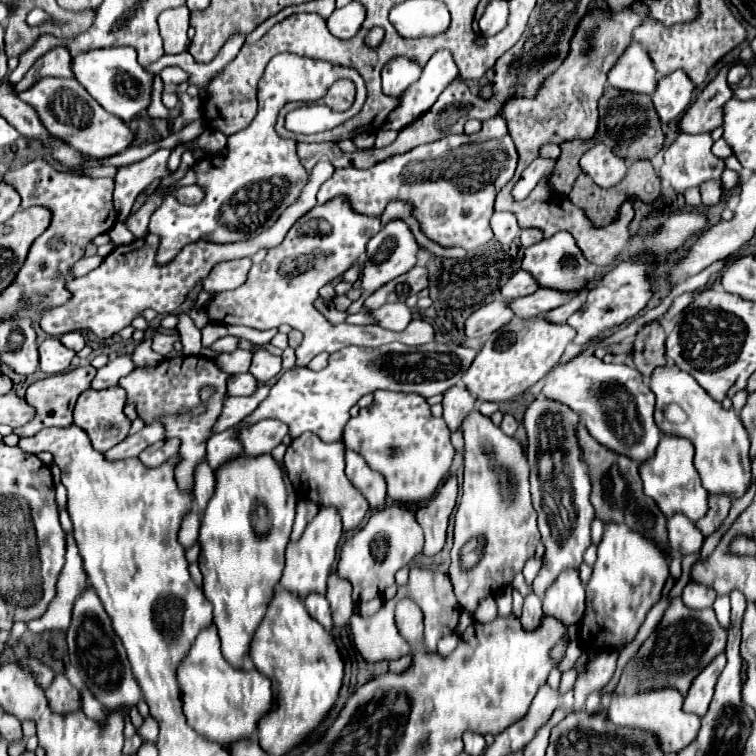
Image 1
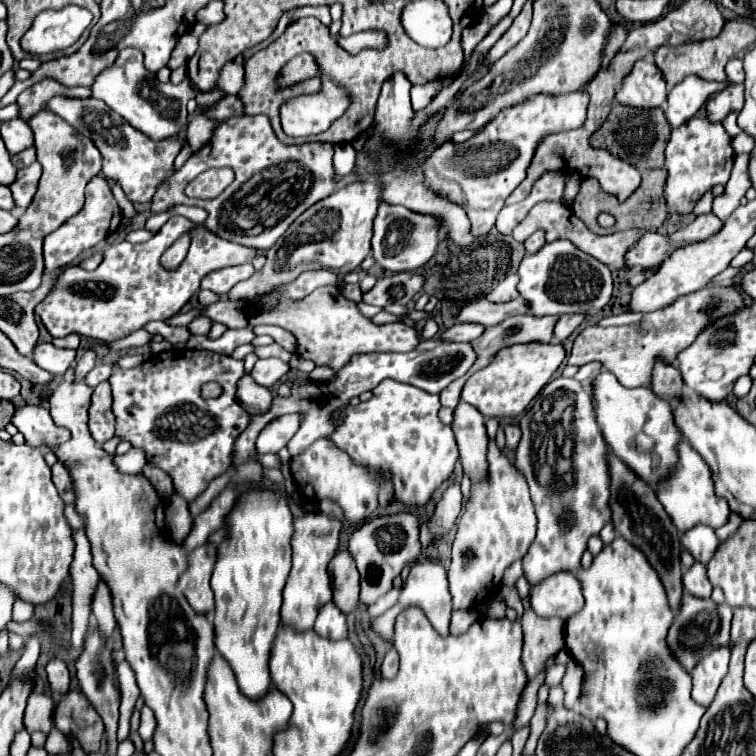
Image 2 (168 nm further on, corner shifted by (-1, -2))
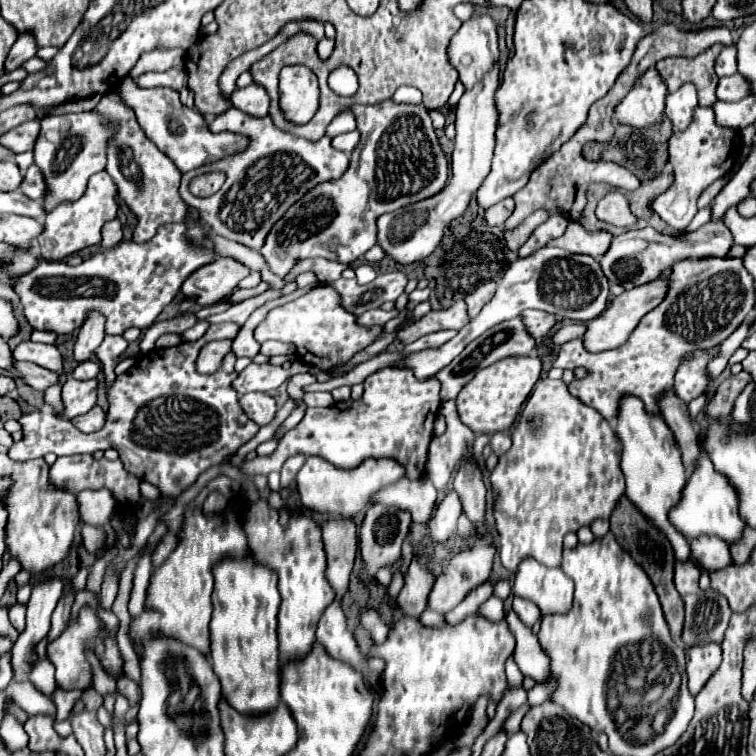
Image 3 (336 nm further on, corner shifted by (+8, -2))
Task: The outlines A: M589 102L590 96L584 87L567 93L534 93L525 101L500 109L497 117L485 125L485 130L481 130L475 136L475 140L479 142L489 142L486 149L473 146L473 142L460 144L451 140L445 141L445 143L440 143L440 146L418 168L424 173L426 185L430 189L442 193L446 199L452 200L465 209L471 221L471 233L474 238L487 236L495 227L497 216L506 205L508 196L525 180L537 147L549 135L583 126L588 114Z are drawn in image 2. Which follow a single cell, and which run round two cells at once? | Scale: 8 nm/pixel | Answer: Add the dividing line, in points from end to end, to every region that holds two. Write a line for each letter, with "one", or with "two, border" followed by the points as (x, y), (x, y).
A: one

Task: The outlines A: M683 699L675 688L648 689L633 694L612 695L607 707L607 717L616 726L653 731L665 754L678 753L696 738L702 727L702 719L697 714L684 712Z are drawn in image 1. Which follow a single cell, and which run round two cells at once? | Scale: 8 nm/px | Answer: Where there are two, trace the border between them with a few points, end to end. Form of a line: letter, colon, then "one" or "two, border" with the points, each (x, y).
A: one

